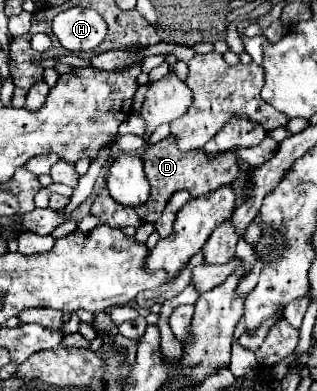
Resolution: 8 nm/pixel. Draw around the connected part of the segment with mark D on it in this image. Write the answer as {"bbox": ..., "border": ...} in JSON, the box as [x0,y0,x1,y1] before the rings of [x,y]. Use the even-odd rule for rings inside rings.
{"bbox":[134,136,240,222],"border":[[[172,136],[160,140],[158,144],[148,144],[144,148],[142,160],[144,160],[146,178],[152,188],[148,202],[134,208],[142,222],[158,222],[168,198],[178,190],[188,190],[192,196],[202,196],[220,188],[222,184],[232,184],[240,176],[240,162],[236,150],[220,152],[214,158],[208,158],[204,150],[180,150]]]}

